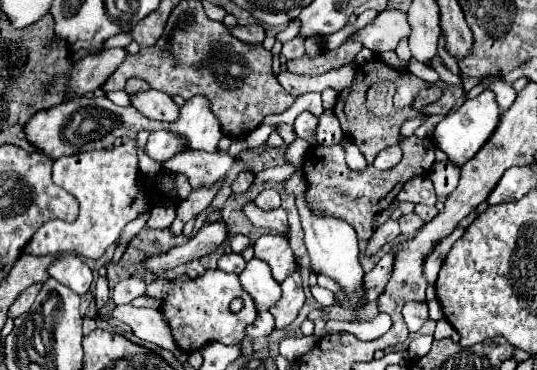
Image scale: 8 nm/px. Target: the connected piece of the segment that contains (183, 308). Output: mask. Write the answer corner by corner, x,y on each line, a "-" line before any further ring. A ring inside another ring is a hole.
209,269
205,275
197,279
189,279
185,275
173,279
173,281
153,281
147,285
149,297
159,297
163,301
163,315
171,323
173,337
177,345
183,351
197,351
209,341
219,341
225,345
235,345
245,337
245,325
255,321
257,309
253,299
245,295
245,291
239,285
239,277
235,273
225,273
219,269
-
241,297
245,307
239,313
229,311
229,303

